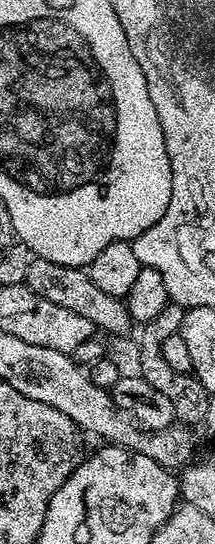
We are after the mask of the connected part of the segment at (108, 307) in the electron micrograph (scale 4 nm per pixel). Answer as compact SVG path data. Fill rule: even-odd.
M35 257L27 264L25 285L33 293L37 293L37 297L45 297L45 301L53 301L53 305L61 305L61 309L69 309L72 313L87 318L100 332L108 331L111 335L123 335L133 327L126 302L104 293L99 286L93 285L84 268L57 265L57 261L45 261Z

